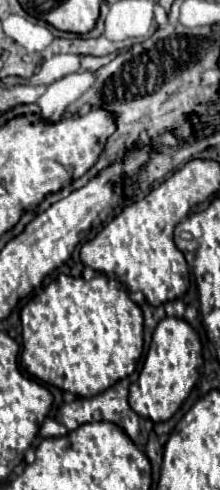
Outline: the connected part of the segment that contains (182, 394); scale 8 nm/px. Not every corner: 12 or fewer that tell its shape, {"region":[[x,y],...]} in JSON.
{"region":[[164,318],[128,402],[155,423],[194,388],[202,346],[182,318]]}

